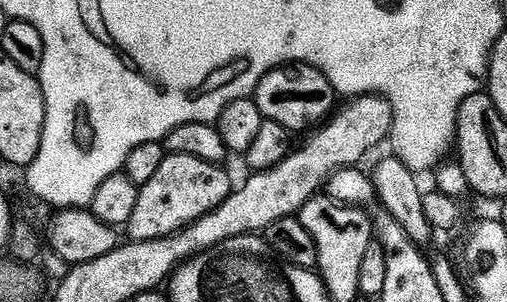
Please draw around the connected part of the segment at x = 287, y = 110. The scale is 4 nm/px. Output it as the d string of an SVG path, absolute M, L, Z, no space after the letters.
M297 63L281 65L279 69L264 75L258 85L256 100L265 120L280 123L292 131L306 129L309 125L317 126L325 122L336 109L336 94L326 76L316 71L316 67Z

